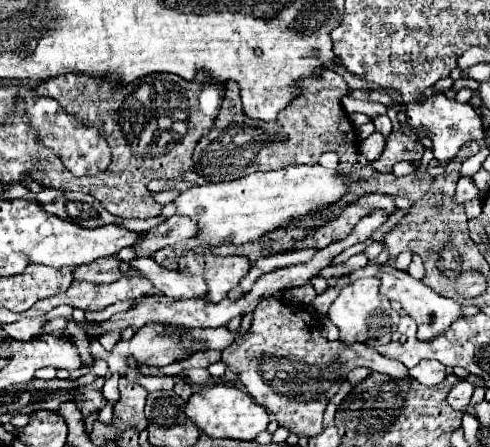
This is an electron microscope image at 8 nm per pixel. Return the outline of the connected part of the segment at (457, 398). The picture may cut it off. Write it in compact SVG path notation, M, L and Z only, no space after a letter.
M460 380L448 394L448 402L454 410L466 410L468 404L470 404L470 398L472 398L472 392L474 392L474 386L466 380Z

